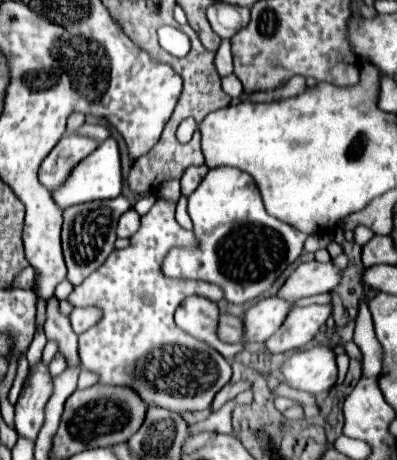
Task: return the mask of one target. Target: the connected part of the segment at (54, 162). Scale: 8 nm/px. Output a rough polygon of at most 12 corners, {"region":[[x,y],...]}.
{"region":[[63,136],[41,162],[39,182],[55,192],[99,142]]}

